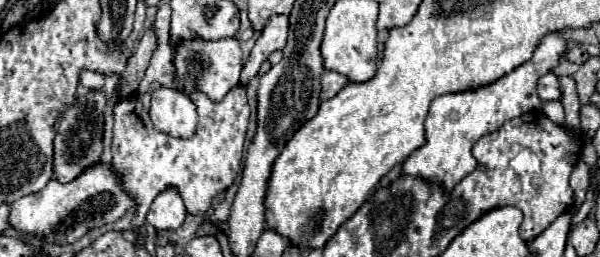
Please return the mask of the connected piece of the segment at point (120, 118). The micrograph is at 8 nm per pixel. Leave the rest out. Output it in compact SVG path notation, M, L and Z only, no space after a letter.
M241 85L233 87L219 103L207 99L201 91L193 91L189 97L199 115L199 125L191 139L175 139L157 131L149 119L149 113L143 109L143 103L135 95L121 99L113 109L113 165L123 175L123 187L137 201L137 213L133 217L135 229L145 223L145 215L153 199L169 185L179 189L189 213L201 215L211 207L211 201L233 183L241 169L239 163L243 157L245 131L249 123L245 89Z

